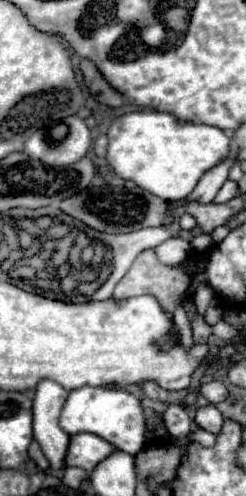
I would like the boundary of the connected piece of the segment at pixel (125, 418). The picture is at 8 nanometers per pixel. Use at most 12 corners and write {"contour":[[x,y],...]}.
{"contour":[[110,386],[72,390],[60,416],[136,456],[146,448],[140,400]]}

